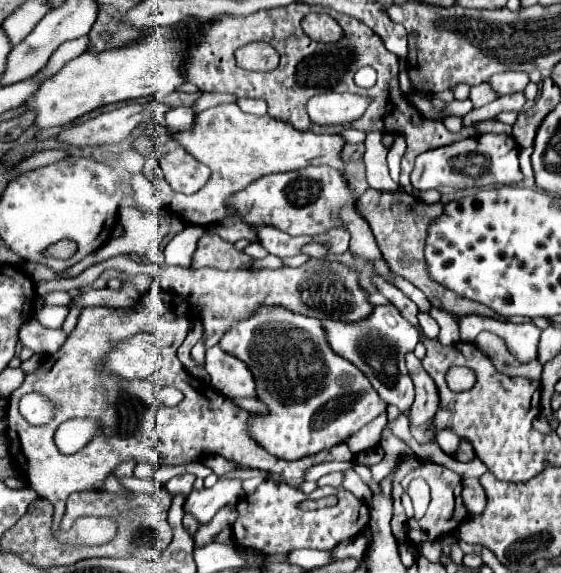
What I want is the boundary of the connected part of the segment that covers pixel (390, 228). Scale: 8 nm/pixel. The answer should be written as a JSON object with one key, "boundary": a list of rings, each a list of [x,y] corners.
{"boundary":[[[367,188],[367,192],[357,200],[357,210],[359,214],[367,220],[375,242],[379,246],[379,252],[383,256],[383,260],[387,262],[387,266],[401,278],[409,280],[413,286],[417,286],[427,300],[437,306],[437,308],[445,308],[457,316],[465,316],[465,314],[483,314],[483,316],[495,316],[497,314],[479,304],[479,302],[471,302],[469,298],[463,298],[461,294],[455,294],[451,290],[447,290],[445,286],[439,286],[439,282],[435,282],[431,276],[427,276],[427,264],[425,264],[425,254],[423,254],[423,246],[425,246],[425,238],[427,238],[427,226],[439,218],[439,212],[443,212],[443,204],[425,204],[417,198],[413,198],[407,192],[379,192],[373,188]]]}

